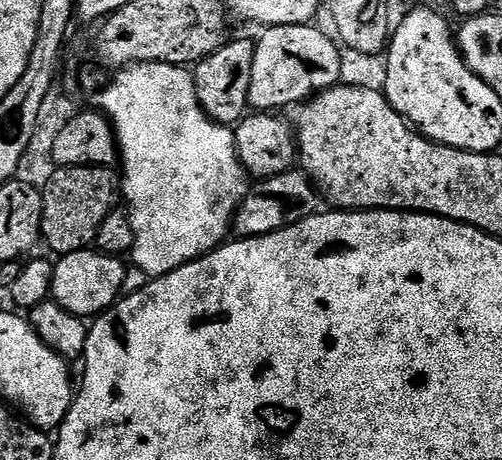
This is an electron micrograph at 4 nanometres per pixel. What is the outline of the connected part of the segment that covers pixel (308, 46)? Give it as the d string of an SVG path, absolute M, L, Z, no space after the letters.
M304 24L296 25L282 25L280 27L267 26L265 30L262 31L262 36L257 36L256 42L254 44L254 60L252 61L252 81L248 85L248 99L247 104L255 112L258 113L270 113L275 109L282 109L278 107L290 107L293 108L295 105L301 105L306 102L307 99L315 96L320 91L326 91L329 87L337 87L340 83L341 77L341 53L339 51L339 44L332 40L329 40L328 37L324 36L315 29L312 25L306 26Z

